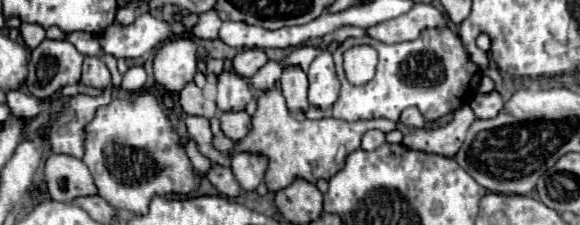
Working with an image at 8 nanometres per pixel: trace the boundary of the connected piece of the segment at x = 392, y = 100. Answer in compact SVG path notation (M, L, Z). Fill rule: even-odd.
M448 26L426 28L418 40L400 42L400 44L382 44L378 40L372 40L370 36L346 38L332 56L338 70L338 78L342 82L342 92L334 102L330 114L346 122L372 120L372 118L388 118L398 122L400 112L408 106L416 106L422 112L422 116L432 122L468 104L482 78L480 68L470 60L460 36ZM360 44L368 44L376 48L378 66L370 82L362 86L354 86L346 80L346 74L342 68L342 56L348 48L360 46Z

